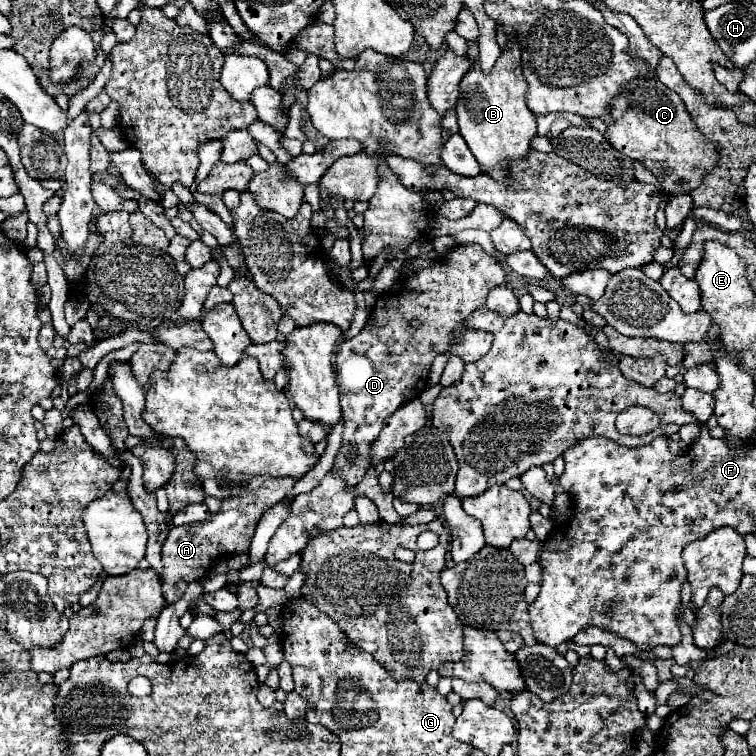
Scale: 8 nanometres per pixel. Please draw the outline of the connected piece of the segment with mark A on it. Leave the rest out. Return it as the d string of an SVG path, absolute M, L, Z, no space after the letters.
M255 476L249 480L247 486L239 488L239 494L231 500L225 500L221 510L213 514L209 520L199 524L185 524L185 526L173 526L167 534L167 540L161 548L161 560L163 560L163 576L161 576L161 588L167 604L177 602L187 584L193 580L203 578L203 566L209 564L211 558L233 554L233 552L247 552L255 526L263 512L283 500L287 492L295 486L297 480L291 480L291 476L279 476L275 480L273 476Z

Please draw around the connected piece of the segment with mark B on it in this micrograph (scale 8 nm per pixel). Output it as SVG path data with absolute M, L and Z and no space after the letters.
M515 40L507 42L507 48L501 52L491 74L483 74L477 66L477 60L471 60L471 70L461 80L461 96L457 102L459 116L459 134L469 144L473 156L477 158L481 172L495 176L495 180L507 182L509 162L527 158L531 140L537 136L537 122L533 112L525 104L527 82L523 80L521 68L521 50Z

